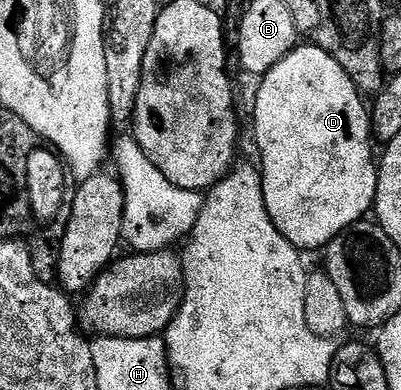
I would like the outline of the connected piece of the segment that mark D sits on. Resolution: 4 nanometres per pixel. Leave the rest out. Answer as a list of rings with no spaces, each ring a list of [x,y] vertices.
[[[313,42],[303,43],[291,50],[288,58],[284,58],[276,66],[272,66],[272,70],[261,77],[259,84],[262,85],[259,86],[258,97],[254,100],[252,131],[256,141],[256,152],[262,155],[260,171],[270,217],[280,232],[284,234],[284,238],[288,238],[288,242],[292,242],[295,248],[299,250],[325,249],[326,245],[333,242],[335,238],[349,232],[353,224],[359,223],[374,207],[374,199],[378,193],[379,165],[376,163],[376,152],[374,156],[375,141],[372,139],[372,116],[368,111],[368,104],[362,101],[363,93],[353,78],[342,68],[342,64],[332,54],[325,52],[323,48]]]

